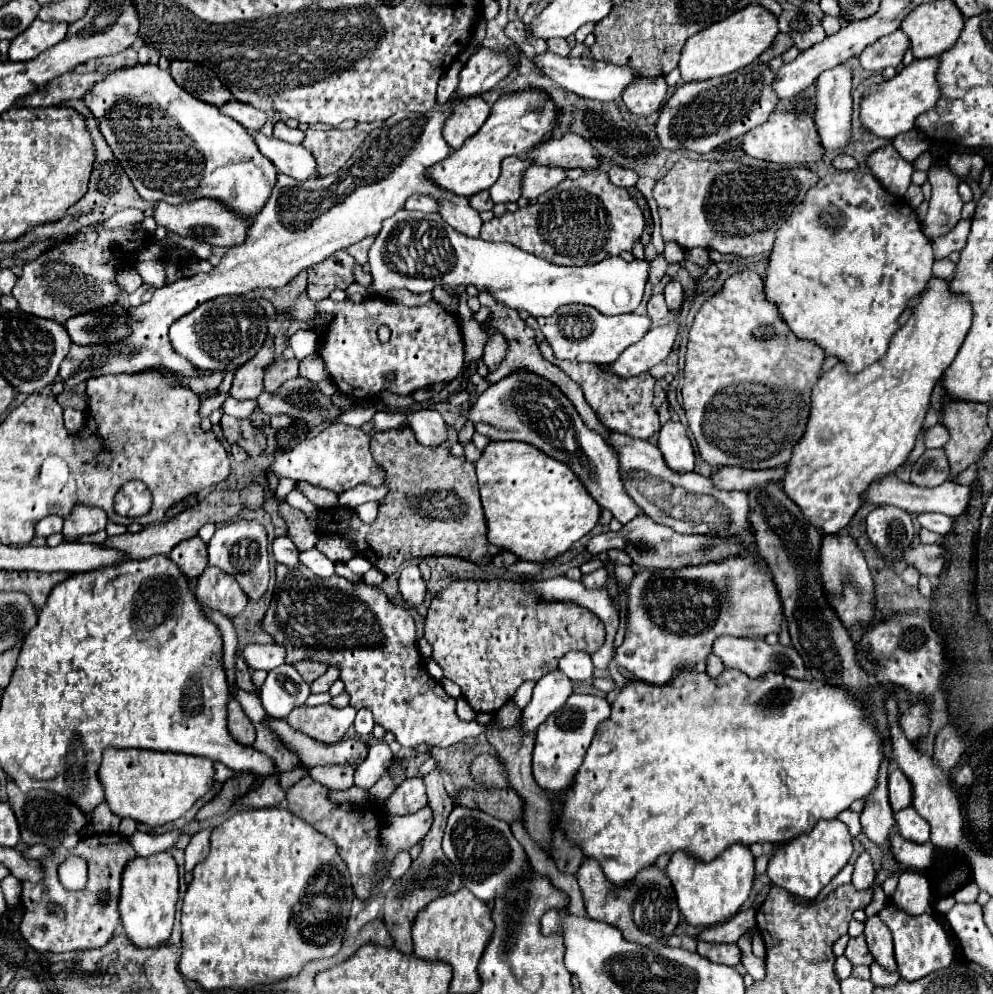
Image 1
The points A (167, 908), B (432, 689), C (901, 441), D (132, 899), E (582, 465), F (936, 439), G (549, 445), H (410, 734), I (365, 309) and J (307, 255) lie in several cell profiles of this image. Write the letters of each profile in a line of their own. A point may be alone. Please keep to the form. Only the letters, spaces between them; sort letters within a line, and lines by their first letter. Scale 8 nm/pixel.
A D
B H
C
E G
F
I
J

